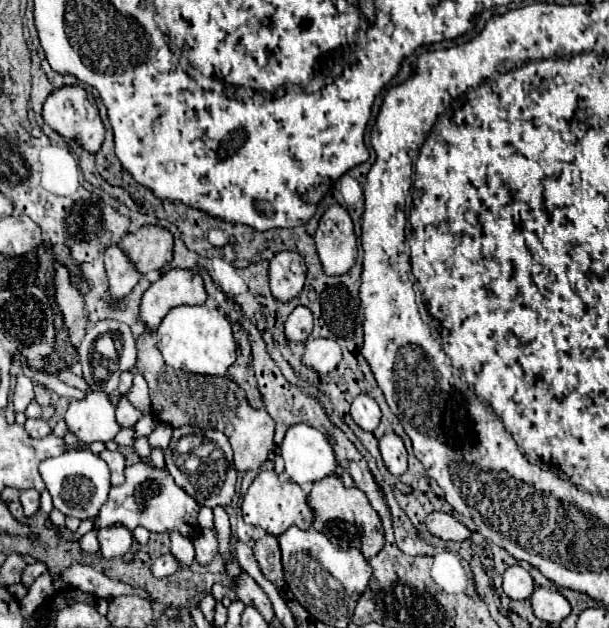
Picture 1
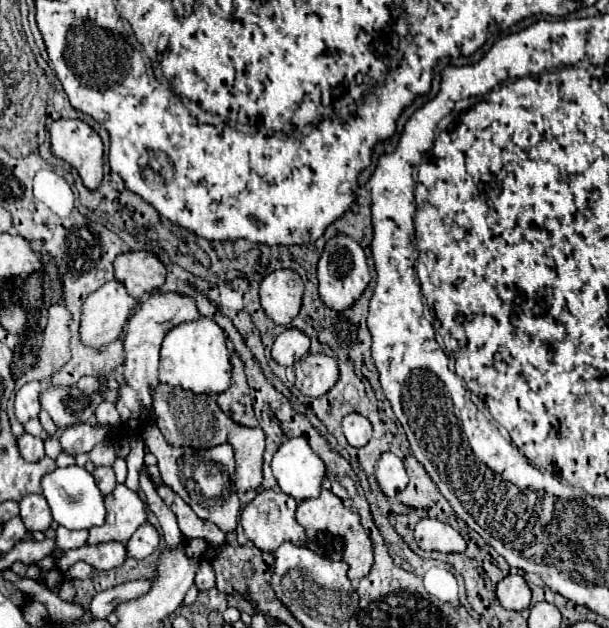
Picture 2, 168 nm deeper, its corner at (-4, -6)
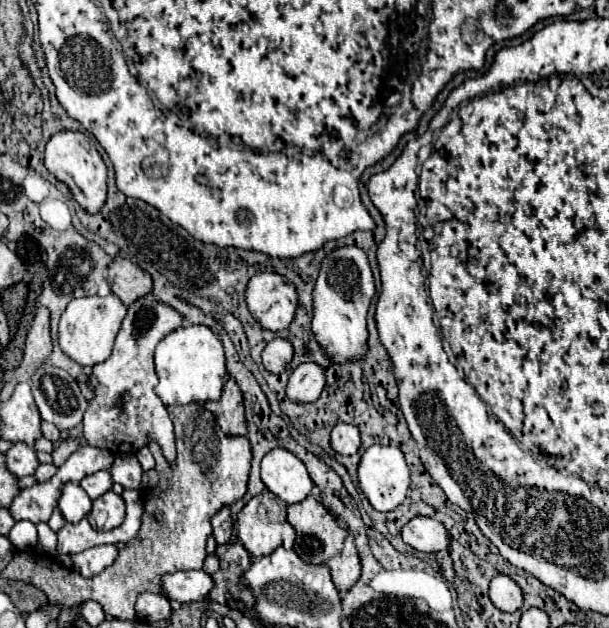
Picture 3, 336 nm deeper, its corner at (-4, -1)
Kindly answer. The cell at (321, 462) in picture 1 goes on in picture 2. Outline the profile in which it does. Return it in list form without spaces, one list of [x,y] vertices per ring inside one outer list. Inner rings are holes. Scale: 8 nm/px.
[[[289,438],[273,456],[273,474],[279,488],[297,502],[317,498],[327,474],[325,462],[311,450],[305,438]]]

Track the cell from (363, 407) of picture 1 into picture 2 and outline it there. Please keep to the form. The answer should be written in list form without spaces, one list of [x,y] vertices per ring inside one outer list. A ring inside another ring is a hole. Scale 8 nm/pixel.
[[[351,412],[343,418],[343,434],[351,446],[365,446],[371,440],[373,426],[367,416]]]

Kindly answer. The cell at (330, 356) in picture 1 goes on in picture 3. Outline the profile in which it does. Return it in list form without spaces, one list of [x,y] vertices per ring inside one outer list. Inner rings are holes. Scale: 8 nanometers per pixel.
[[[303,363],[293,369],[287,383],[287,397],[295,403],[313,403],[325,387],[323,369],[315,363]]]

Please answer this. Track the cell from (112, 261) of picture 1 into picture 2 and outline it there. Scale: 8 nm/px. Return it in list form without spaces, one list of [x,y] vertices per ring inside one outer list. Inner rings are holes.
[[[119,280],[105,282],[83,304],[81,340],[89,346],[113,342],[121,334],[135,304],[137,300]]]

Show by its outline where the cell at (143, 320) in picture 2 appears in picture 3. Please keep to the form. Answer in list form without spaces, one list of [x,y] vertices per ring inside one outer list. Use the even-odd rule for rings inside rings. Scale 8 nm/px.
[[[151,293],[127,307],[127,315],[117,333],[111,357],[105,363],[95,365],[89,375],[93,399],[89,401],[89,407],[83,415],[83,439],[87,445],[107,449],[113,455],[133,455],[141,447],[147,447],[151,441],[155,441],[161,447],[167,463],[175,467],[175,433],[167,407],[155,393],[157,375],[153,351],[165,335],[179,329],[181,325],[183,317],[173,307],[155,301]]]

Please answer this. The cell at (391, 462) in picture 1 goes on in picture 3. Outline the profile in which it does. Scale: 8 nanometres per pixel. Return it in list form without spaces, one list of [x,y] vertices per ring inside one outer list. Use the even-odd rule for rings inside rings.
[[[373,445],[373,447],[365,449],[361,455],[361,461],[359,461],[359,467],[357,467],[357,477],[359,477],[359,487],[361,487],[363,495],[367,497],[371,507],[381,513],[387,513],[387,511],[393,511],[395,507],[399,507],[409,493],[409,483],[411,483],[409,469],[403,459],[403,453],[395,447]]]

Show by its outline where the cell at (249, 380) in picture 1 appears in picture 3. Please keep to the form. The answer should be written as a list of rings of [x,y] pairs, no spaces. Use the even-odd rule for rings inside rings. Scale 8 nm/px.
[[[227,379],[219,401],[209,401],[203,407],[215,415],[215,421],[225,435],[233,435],[233,437],[247,435],[245,413],[243,413],[243,395],[241,395],[235,379]]]

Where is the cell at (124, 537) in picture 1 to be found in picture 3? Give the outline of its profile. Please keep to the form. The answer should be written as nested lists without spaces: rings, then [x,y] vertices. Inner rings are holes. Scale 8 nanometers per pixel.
[[[97,545],[97,547],[85,549],[83,553],[71,555],[73,569],[79,571],[83,577],[95,577],[115,561],[117,553],[119,551],[115,545]]]

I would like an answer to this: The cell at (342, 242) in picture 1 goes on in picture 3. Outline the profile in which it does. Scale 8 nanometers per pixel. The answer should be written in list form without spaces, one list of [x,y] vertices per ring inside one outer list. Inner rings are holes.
[[[341,247],[331,251],[323,263],[313,289],[311,331],[331,363],[363,359],[369,351],[367,311],[375,295],[375,281],[367,255],[359,247]]]

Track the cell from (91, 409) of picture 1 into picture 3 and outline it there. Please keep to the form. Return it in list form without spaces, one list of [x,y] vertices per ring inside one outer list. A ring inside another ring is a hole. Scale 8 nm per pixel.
[[[73,437],[63,439],[63,441],[55,447],[55,451],[53,451],[53,465],[55,465],[55,467],[61,467],[63,461],[65,461],[77,447],[79,447],[77,439],[73,439]]]

